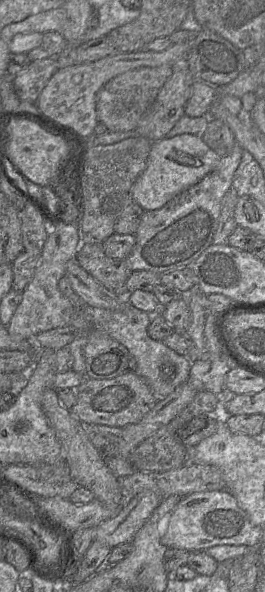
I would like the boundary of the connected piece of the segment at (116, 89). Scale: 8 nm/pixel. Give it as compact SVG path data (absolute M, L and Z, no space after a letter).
M173 65L159 67L140 67L126 71L113 79L97 94L96 115L98 123L103 124L107 131L134 131L143 117L154 103L160 89L172 75Z

